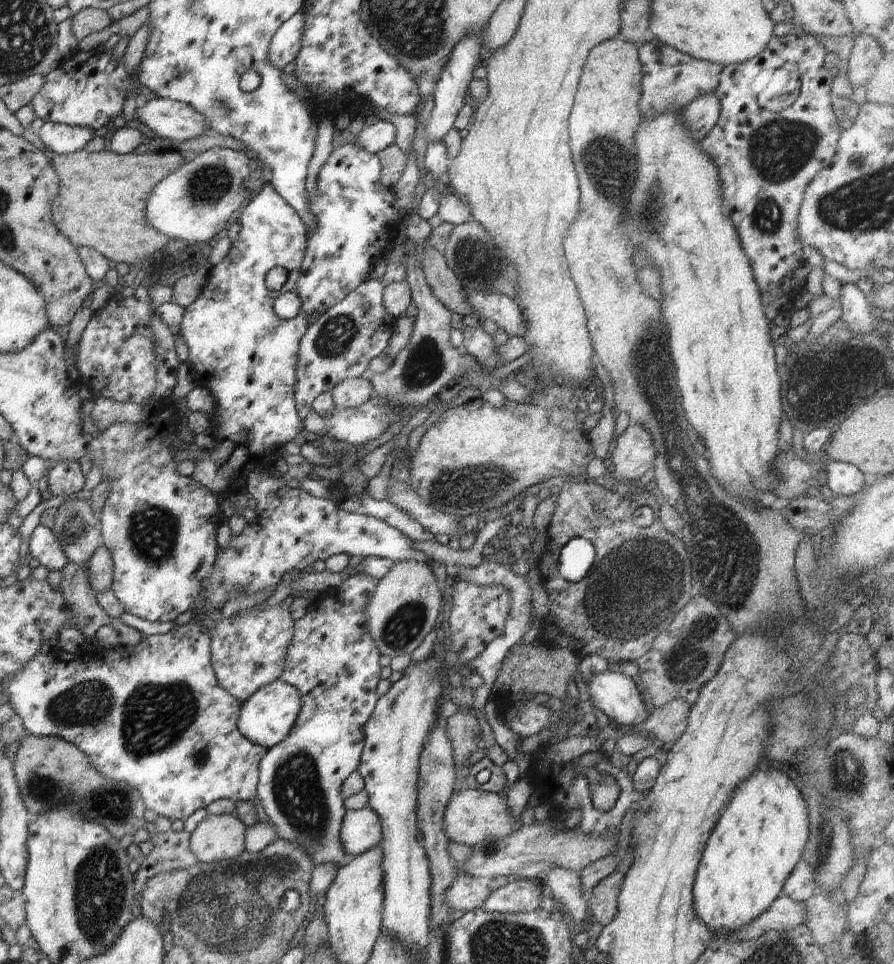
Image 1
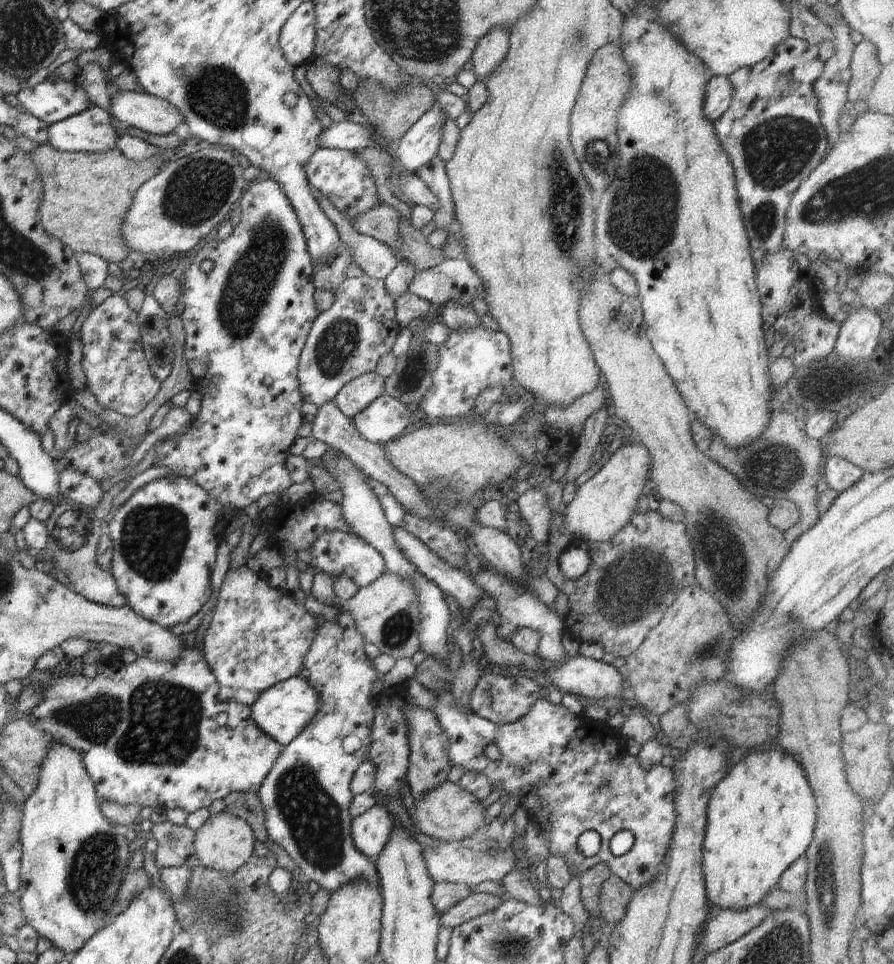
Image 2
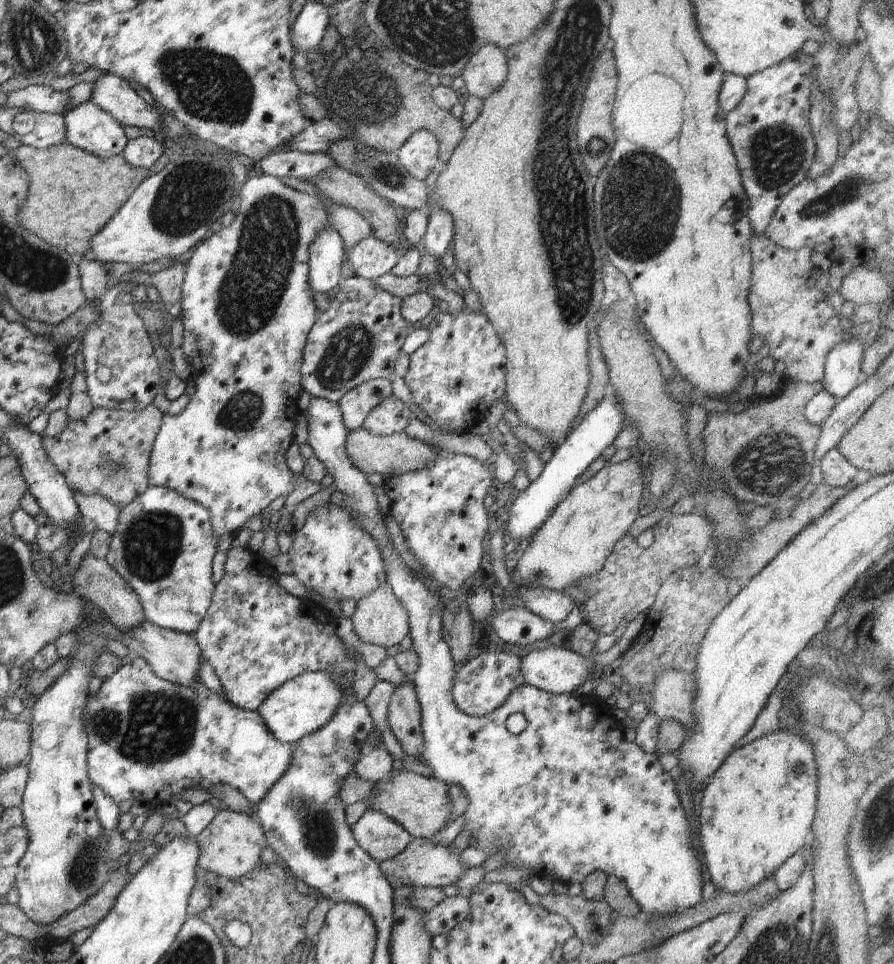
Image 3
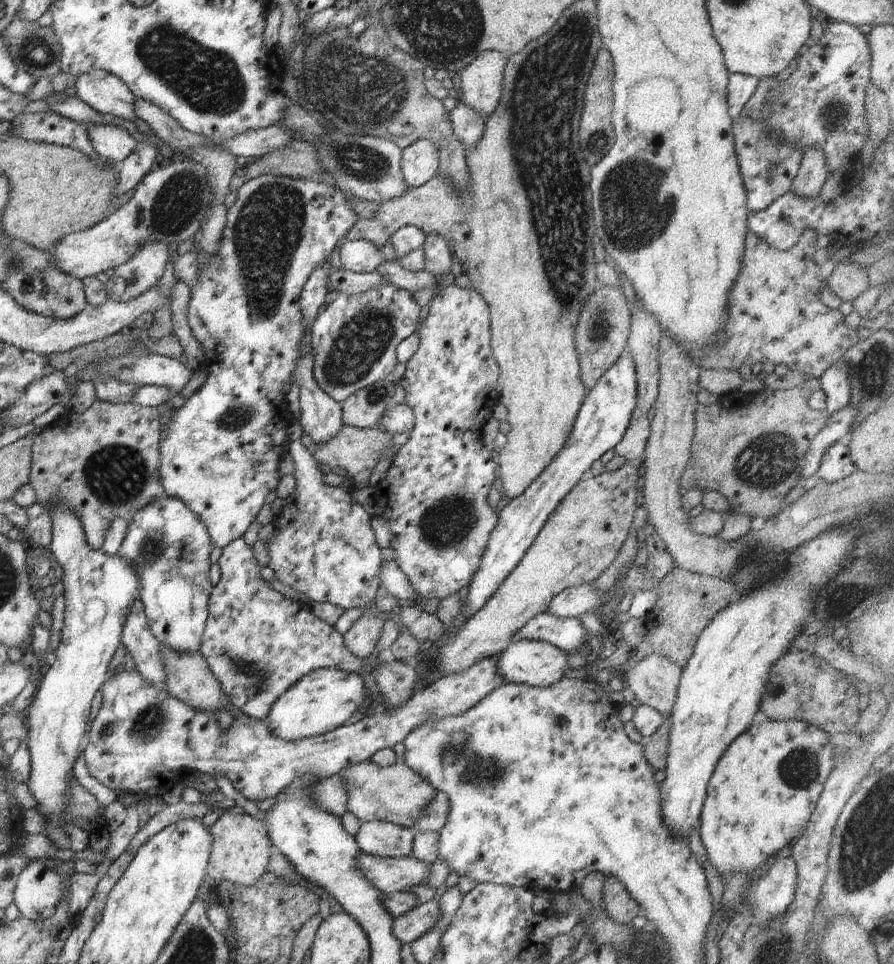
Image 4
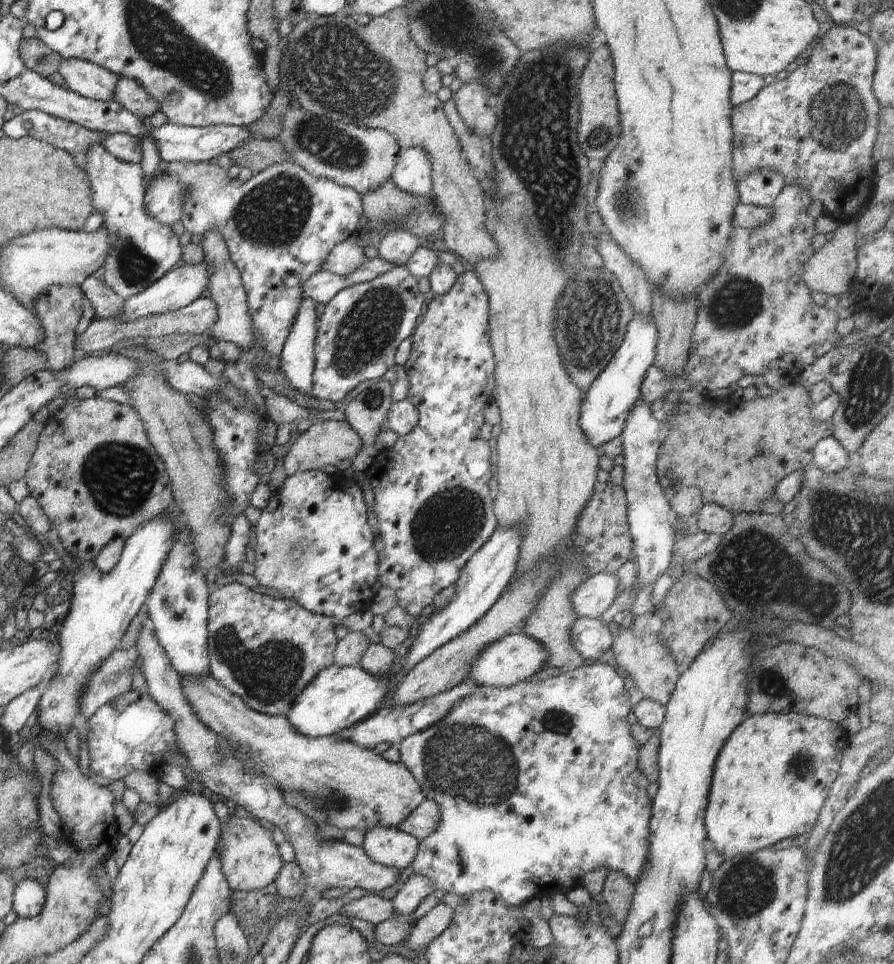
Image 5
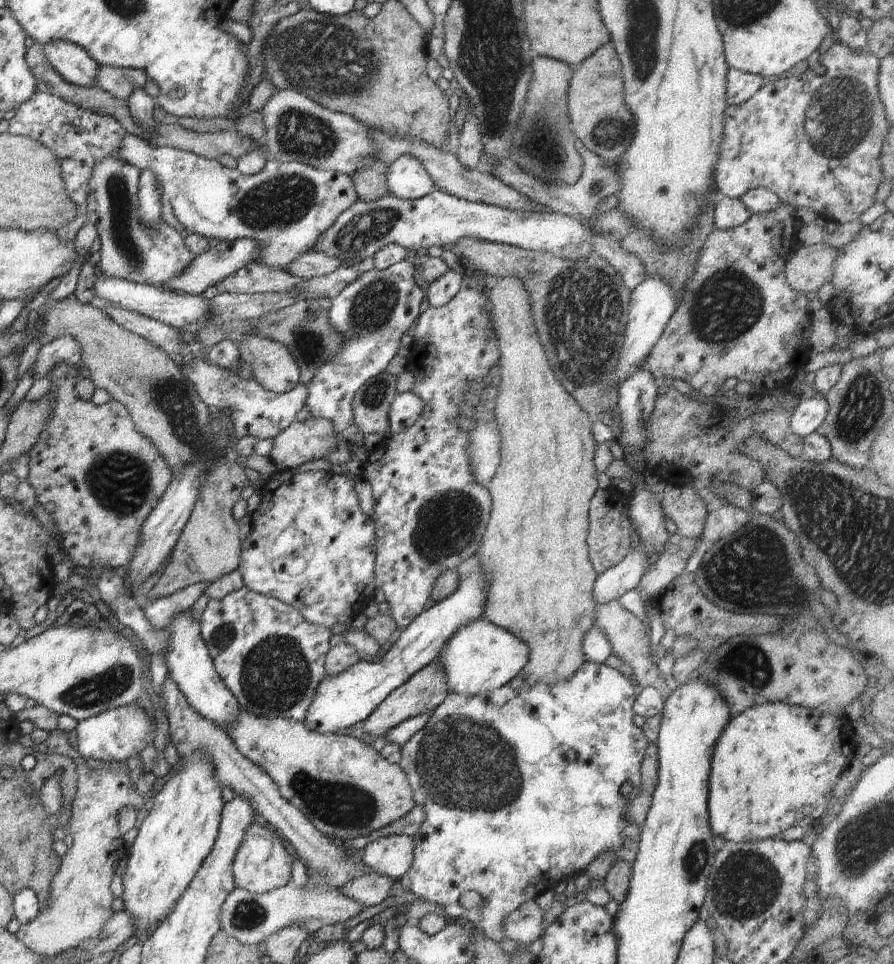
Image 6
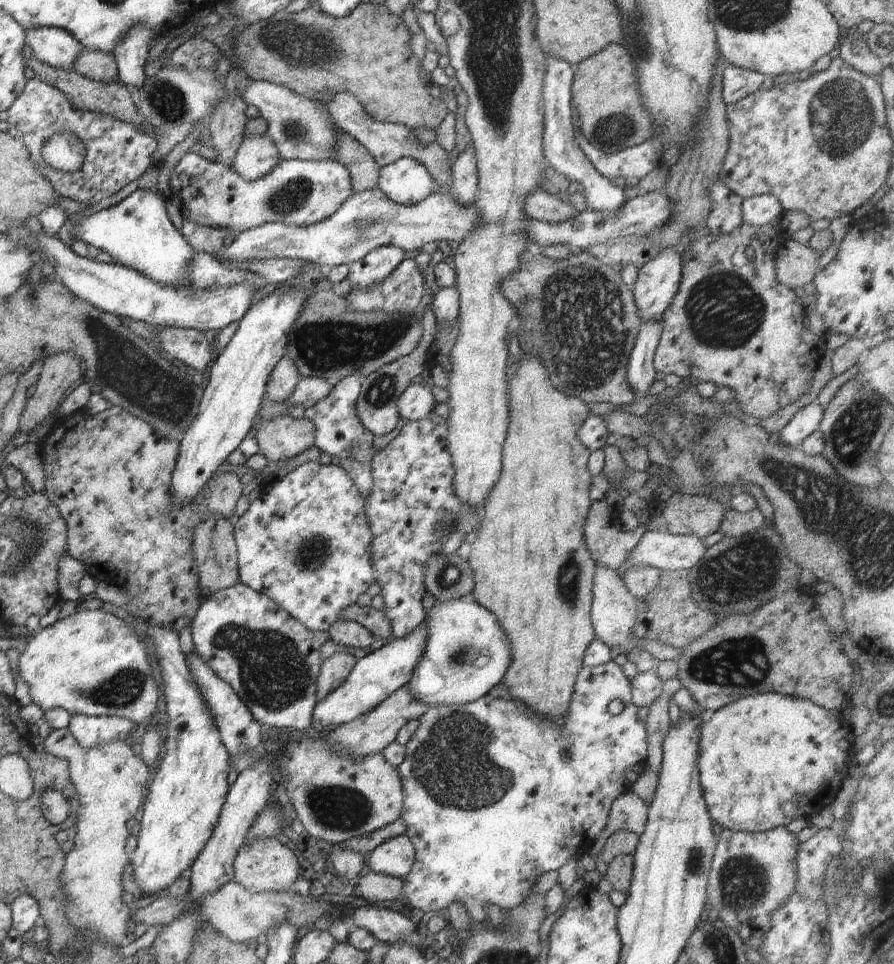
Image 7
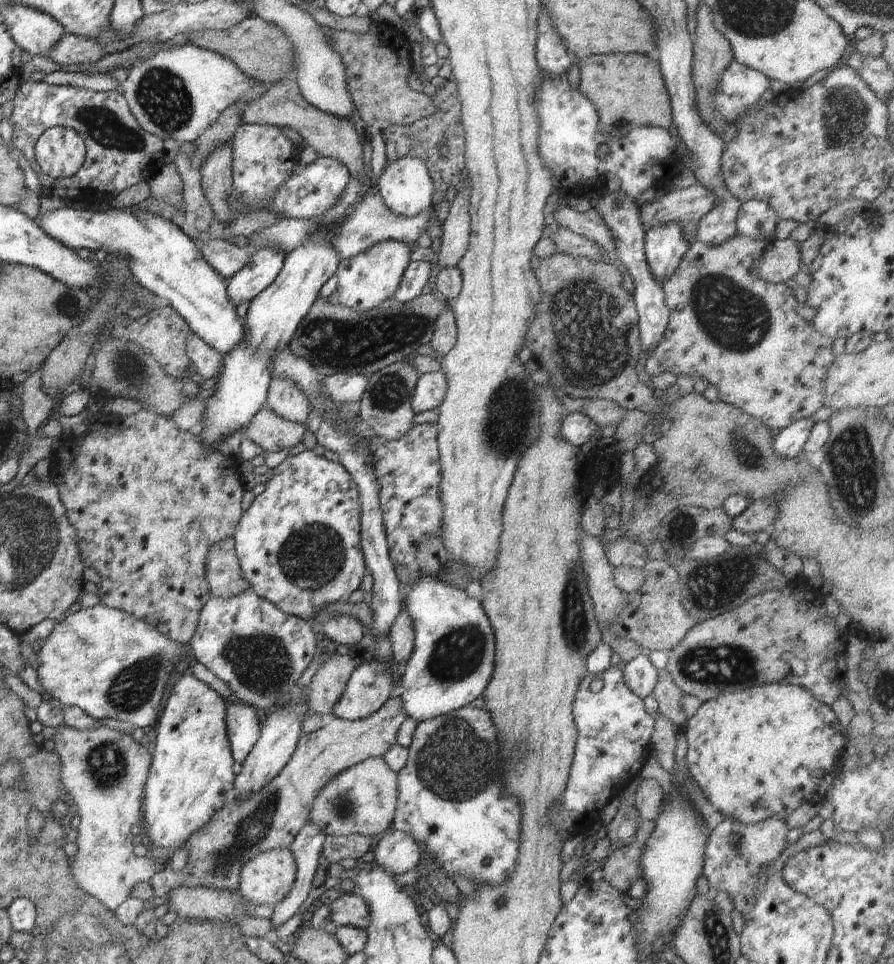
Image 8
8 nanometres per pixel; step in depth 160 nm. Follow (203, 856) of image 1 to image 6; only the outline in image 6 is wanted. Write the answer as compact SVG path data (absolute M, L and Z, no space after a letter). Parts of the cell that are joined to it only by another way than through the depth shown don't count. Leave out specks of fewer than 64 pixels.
M257 821L248 830L238 848L233 863L234 887L253 894L266 893L292 883L292 865L295 856L279 834L268 825Z

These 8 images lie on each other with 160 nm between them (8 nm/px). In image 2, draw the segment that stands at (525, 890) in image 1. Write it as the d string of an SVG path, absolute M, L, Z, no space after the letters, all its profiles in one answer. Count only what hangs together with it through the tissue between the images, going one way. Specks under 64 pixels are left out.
M472 893L457 905L454 905L450 910L440 914L441 925L454 928L460 923L493 911L505 900L508 900L508 898L510 898L510 896L507 894L500 896L490 893Z

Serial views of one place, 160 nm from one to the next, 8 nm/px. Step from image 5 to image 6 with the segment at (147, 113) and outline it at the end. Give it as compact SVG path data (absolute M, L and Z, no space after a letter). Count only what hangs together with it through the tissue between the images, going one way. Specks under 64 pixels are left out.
M98 66L96 82L99 88L112 94L118 100L127 100L138 88L145 88L148 76L144 70L116 68L116 66Z

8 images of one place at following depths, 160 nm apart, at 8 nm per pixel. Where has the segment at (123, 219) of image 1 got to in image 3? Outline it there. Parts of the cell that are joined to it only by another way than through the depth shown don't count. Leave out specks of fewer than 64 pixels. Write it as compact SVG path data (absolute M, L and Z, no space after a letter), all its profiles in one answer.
M68 143L42 150L21 144L11 151L16 162L20 162L20 168L28 174L28 198L26 202L22 202L20 210L16 212L18 226L33 232L53 247L61 248L75 257L90 254L92 238L106 226L108 220L120 210L120 206L128 202L128 198L132 196L136 187L150 176L149 170L130 166L123 155L102 158Z

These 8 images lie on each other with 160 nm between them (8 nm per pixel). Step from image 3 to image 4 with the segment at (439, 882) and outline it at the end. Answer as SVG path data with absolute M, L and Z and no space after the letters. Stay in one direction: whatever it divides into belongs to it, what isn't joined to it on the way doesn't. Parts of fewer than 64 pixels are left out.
M361 853L358 870L368 880L368 884L372 884L380 893L405 891L428 880L430 874L430 866L413 855L406 858L386 858Z

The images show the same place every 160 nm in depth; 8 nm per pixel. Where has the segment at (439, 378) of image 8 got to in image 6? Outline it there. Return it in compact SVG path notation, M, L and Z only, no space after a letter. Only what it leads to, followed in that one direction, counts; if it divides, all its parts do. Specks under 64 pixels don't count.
M414 392L398 393L392 402L388 421L390 433L398 434L413 426L420 420L420 414L424 412L424 400Z

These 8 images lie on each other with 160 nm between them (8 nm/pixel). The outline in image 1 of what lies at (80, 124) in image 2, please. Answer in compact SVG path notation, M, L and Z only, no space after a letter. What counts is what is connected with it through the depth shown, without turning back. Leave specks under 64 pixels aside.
M47 122L37 133L49 150L53 150L58 155L65 155L86 148L88 141L96 136L93 132L84 127Z

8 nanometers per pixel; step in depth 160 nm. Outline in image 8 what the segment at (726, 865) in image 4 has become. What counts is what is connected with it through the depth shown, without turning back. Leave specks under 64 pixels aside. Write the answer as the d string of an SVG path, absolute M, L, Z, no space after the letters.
M788 681L772 683L772 686L762 686L762 688L752 687L750 690L744 689L733 693L724 693L717 699L703 702L697 713L692 718L687 719L684 728L682 728L686 733L688 742L687 770L708 802L728 819L736 819L745 825L755 825L772 817L786 821L786 818L796 808L800 808L802 804L806 804L806 802L808 804L820 804L826 801L826 795L833 780L842 773L846 766L841 760L841 754L845 750L844 744L846 744L844 734L840 733L843 728L836 719L834 711L828 705L821 703L809 690L798 685L792 685Z

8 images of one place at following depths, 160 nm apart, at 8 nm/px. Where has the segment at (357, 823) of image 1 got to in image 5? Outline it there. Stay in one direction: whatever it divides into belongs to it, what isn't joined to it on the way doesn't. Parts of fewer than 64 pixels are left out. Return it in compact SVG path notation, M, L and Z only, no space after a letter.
M376 827L364 833L362 849L372 862L400 872L413 864L419 841L398 828Z

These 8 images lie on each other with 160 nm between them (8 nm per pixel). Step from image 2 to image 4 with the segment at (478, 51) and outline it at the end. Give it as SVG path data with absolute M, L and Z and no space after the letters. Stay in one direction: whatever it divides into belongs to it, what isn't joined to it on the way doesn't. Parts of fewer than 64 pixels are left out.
M485 51L459 72L462 84L461 102L478 112L478 116L484 120L488 120L488 116L498 107L504 64L506 62L500 52Z

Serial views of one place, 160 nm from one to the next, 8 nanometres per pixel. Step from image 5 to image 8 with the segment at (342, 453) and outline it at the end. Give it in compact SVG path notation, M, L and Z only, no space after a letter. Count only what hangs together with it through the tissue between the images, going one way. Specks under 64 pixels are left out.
M260 409L244 428L246 436L268 454L288 450L302 442L306 427L279 417L274 411Z

